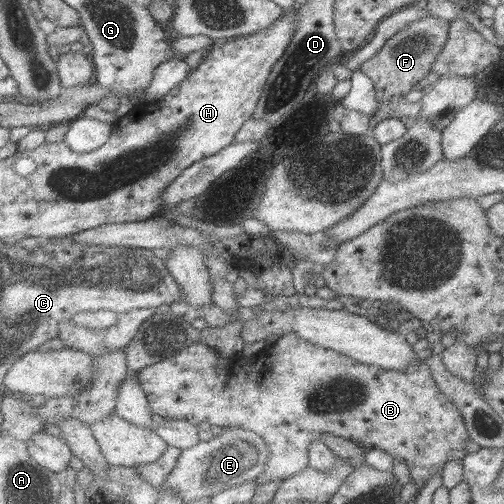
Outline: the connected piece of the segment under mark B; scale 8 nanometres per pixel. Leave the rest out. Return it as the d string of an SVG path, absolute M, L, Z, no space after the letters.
M288 334L273 344L267 344L251 358L251 364L239 364L239 368L223 368L217 372L215 349L199 340L193 341L177 356L140 371L140 383L157 415L167 419L185 419L196 425L208 422L223 429L246 428L260 434L271 451L267 468L257 479L261 486L269 482L279 484L305 471L310 466L310 446L321 441L324 434L336 434L362 448L378 448L404 460L416 483L429 482L437 472L444 470L447 462L464 460L469 454L467 444L470 434L465 419L452 399L441 392L425 360L405 370L385 369L317 346L298 334Z

